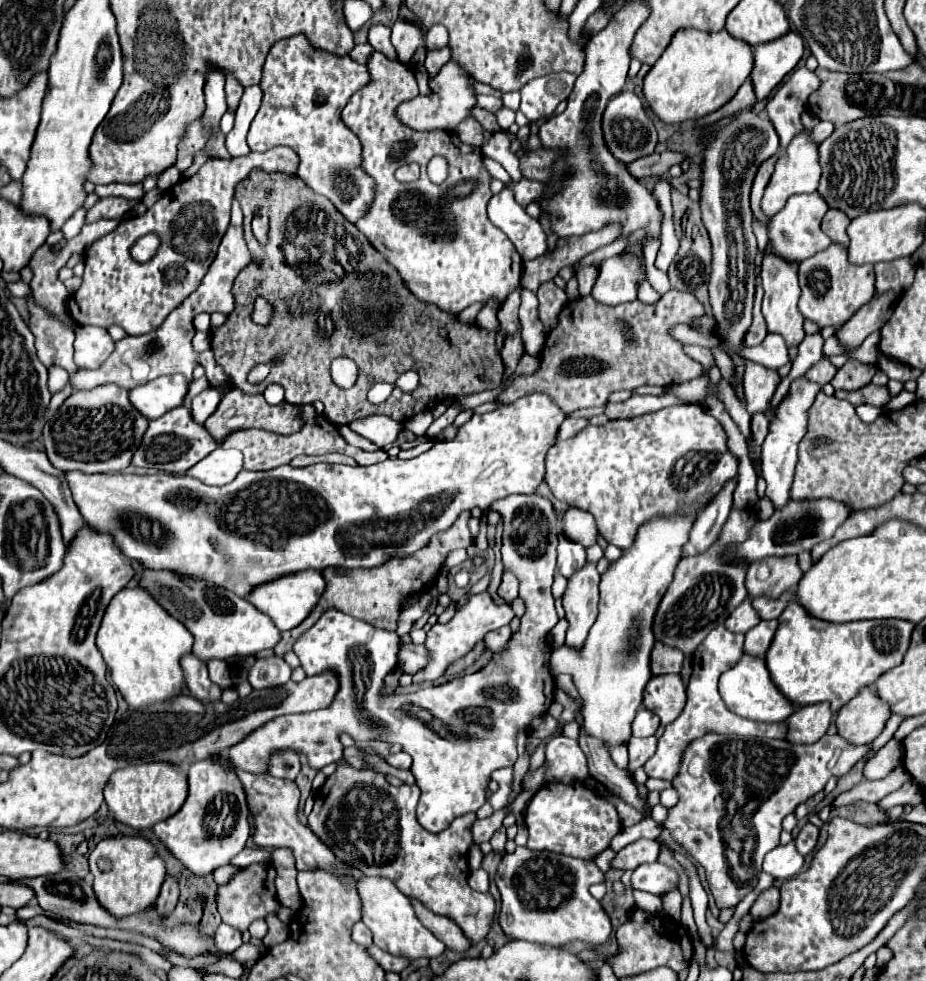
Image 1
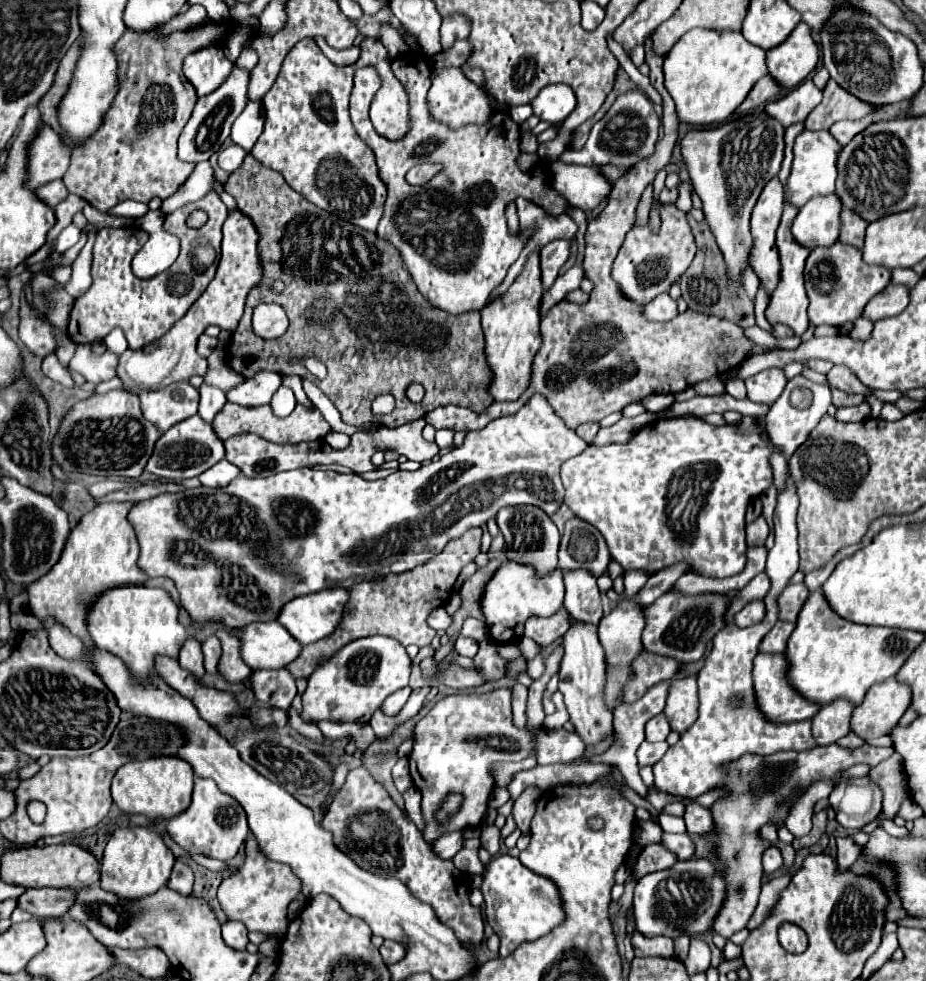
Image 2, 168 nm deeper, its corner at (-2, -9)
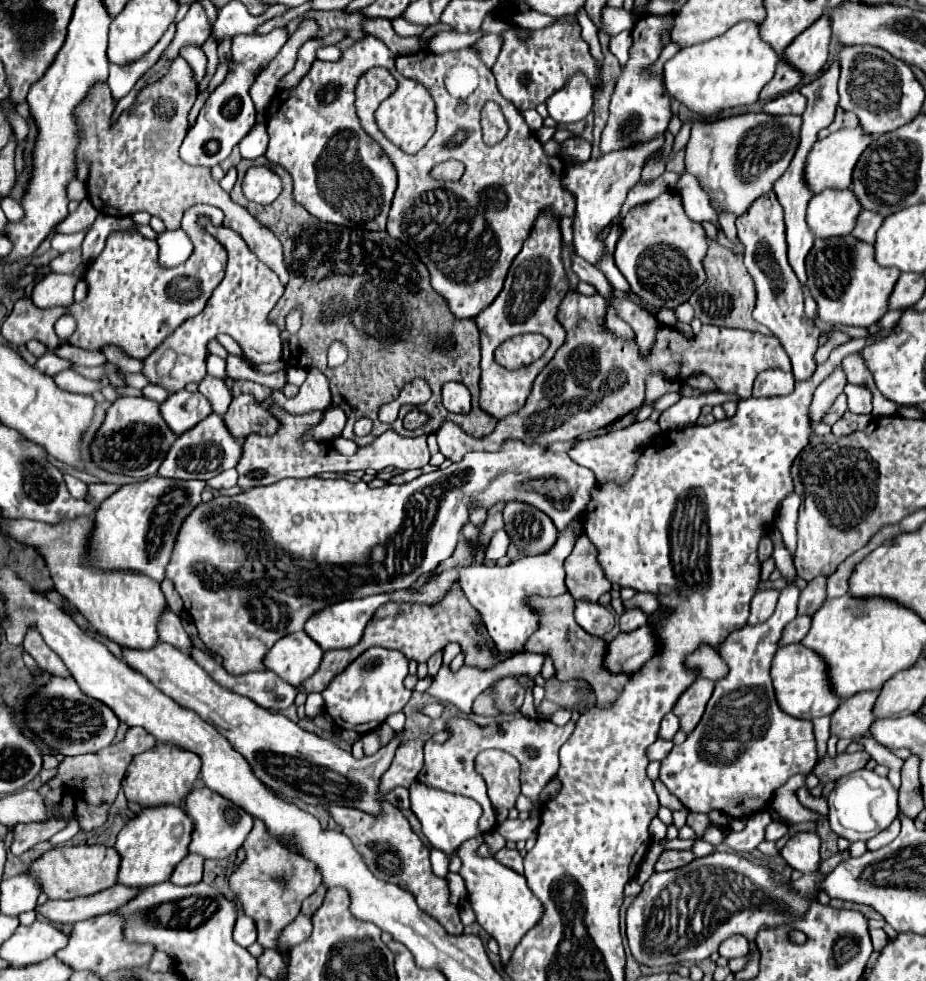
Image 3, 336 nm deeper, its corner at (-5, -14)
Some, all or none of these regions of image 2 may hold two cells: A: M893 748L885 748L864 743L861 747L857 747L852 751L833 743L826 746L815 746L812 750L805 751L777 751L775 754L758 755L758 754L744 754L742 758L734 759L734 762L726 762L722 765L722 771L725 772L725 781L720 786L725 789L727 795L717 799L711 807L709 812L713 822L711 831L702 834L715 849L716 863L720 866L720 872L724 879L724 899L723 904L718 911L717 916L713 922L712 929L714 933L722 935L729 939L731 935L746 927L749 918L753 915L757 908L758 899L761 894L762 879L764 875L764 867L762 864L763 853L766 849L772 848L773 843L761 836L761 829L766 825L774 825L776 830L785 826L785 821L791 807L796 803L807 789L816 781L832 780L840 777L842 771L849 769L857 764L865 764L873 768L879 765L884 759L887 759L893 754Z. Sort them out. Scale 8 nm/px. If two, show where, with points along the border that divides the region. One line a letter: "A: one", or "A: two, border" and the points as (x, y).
A: one

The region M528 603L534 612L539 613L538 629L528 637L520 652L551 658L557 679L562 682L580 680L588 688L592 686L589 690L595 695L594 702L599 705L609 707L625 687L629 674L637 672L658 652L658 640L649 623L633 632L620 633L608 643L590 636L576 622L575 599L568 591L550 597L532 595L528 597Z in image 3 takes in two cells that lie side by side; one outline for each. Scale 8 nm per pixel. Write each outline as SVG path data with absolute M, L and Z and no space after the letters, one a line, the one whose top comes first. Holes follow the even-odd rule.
M569 592L558 596L542 597L532 595L528 597L530 608L539 613L538 629L528 637L521 653L542 654L551 658L555 668L555 677L562 682L580 680L586 686L592 686L590 692L595 695L594 702L607 706L620 695L622 688L628 682L628 673L611 673L605 669L603 659L606 654L606 641L590 636L575 619L575 599Z
M649 623L633 632L620 633L606 643L603 659L605 669L611 673L637 672L658 652L658 640Z

